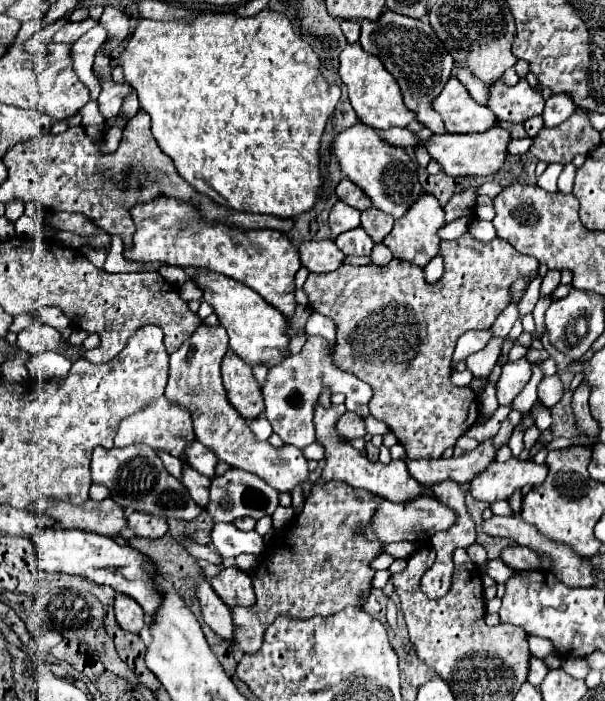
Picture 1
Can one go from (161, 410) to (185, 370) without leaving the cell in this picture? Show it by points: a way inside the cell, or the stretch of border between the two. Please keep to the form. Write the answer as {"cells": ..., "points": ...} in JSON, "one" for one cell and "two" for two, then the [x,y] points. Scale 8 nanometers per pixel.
{"cells":"two","points":[[164,396],[170,404],[180,405],[182,408],[187,408],[190,411],[195,440]]}

